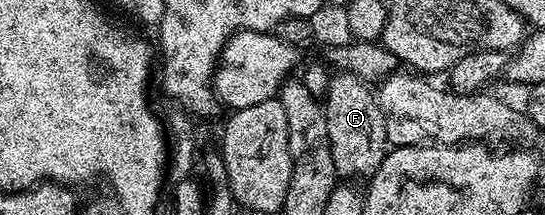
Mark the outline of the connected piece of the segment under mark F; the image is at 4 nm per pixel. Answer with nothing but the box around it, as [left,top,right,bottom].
[322,70,390,182]

